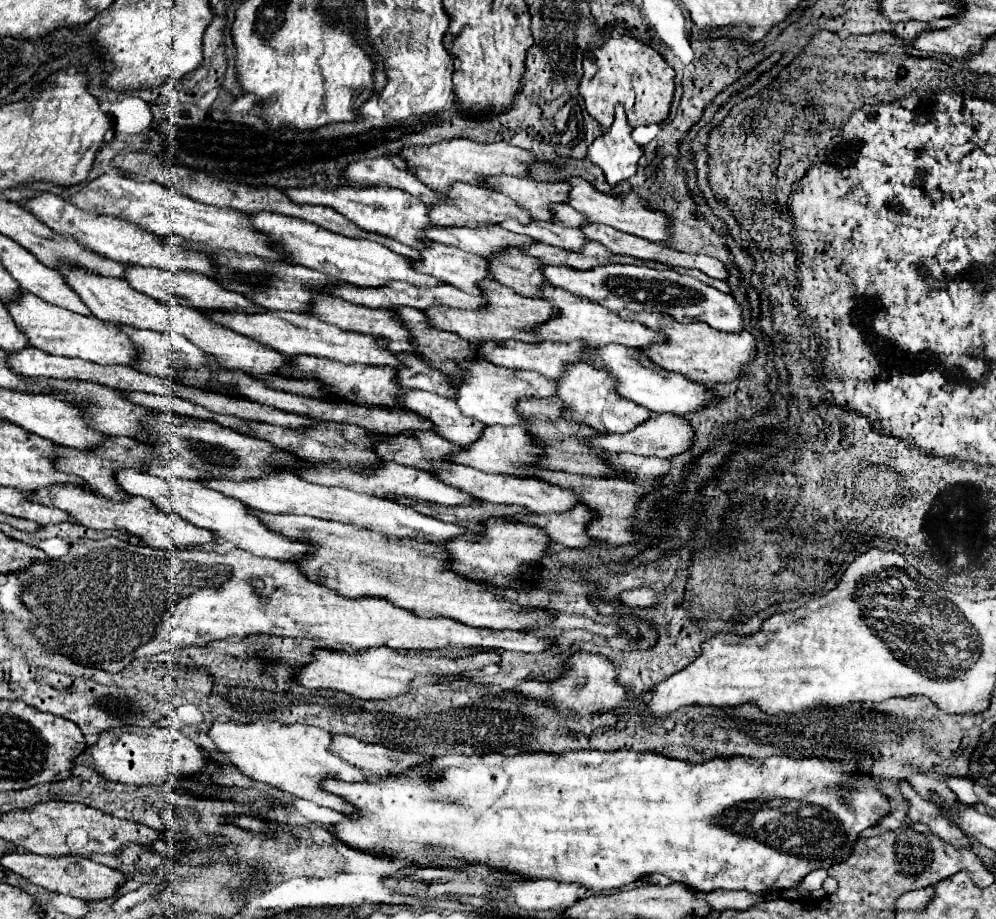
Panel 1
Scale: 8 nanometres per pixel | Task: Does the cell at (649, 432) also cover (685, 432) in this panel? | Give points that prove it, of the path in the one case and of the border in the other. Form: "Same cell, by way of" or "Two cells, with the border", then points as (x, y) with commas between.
Same cell, by way of (667, 430)

